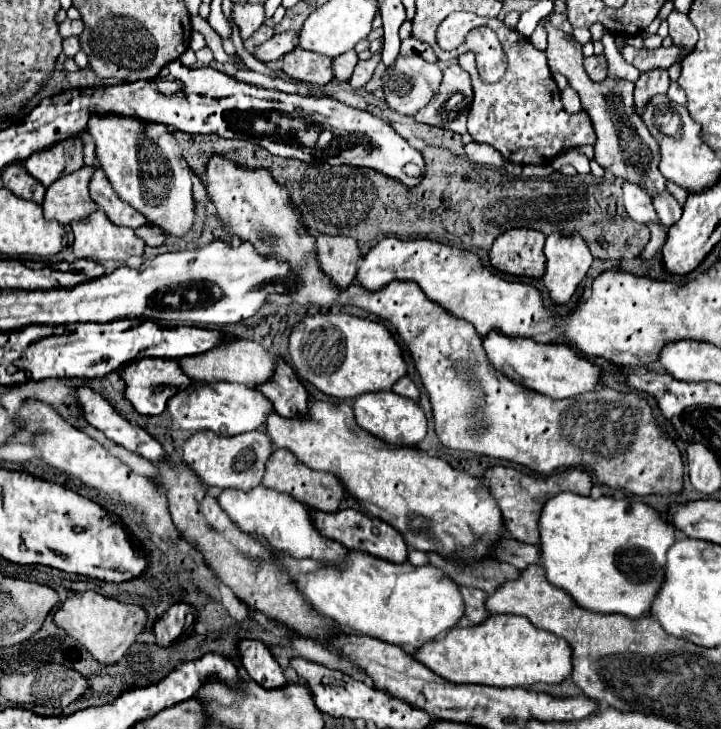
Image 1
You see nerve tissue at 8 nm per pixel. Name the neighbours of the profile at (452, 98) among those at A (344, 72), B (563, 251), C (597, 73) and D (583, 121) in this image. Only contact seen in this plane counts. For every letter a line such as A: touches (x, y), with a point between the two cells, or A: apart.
A: apart
B: apart
C: apart
D: touches (473, 92)

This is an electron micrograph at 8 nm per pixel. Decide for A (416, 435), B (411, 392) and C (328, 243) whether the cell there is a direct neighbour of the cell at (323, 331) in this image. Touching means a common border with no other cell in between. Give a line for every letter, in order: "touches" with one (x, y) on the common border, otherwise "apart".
A: touches (373, 391)
B: touches (397, 380)
C: apart

